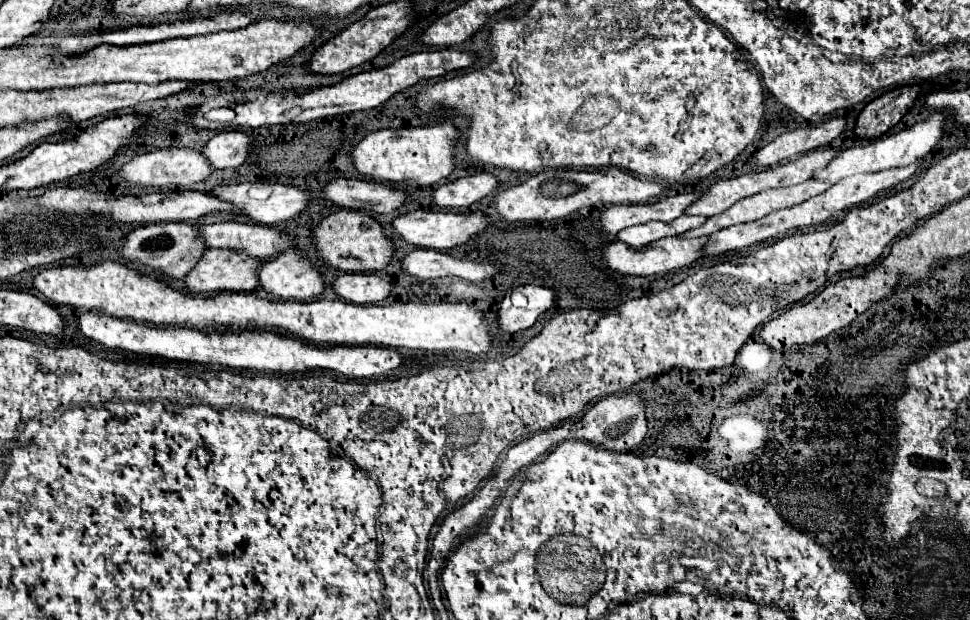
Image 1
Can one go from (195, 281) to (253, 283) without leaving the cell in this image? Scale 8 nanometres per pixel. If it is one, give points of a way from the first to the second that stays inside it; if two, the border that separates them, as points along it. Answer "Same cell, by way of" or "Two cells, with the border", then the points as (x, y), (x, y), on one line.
Same cell, by way of (206, 285)

